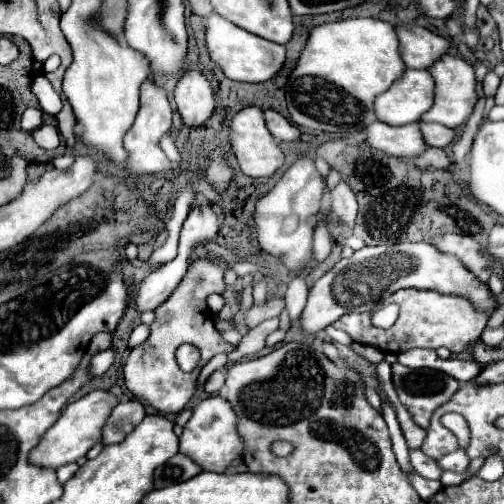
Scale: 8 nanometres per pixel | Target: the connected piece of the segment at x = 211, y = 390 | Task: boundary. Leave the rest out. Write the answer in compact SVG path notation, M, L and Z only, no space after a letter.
M218 368L212 372L212 376L206 380L204 384L204 390L206 394L216 394L220 392L220 388L224 386L224 380L226 380L226 368Z

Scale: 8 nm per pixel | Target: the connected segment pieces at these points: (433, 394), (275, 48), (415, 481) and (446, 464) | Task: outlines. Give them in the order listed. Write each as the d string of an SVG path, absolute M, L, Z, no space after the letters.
M392 364L392 380L398 400L406 406L412 420L420 428L428 428L432 412L450 400L460 384L438 370L414 370L402 364Z
M210 14L204 24L206 24L204 34L206 34L208 54L210 54L212 62L216 62L220 66L220 70L224 72L224 76L228 76L230 80L238 80L238 82L266 82L284 64L284 56L286 56L286 48L284 46L274 44L270 40L264 40L260 36L254 36L254 34L234 26L226 18L220 18L218 14Z
M416 470L408 472L408 482L410 482L410 484L412 484L412 488L420 494L420 498L422 498L422 500L432 498L432 496L442 488L442 484L440 484L440 482L432 482L432 480L426 480L426 478L418 476L418 474L416 474Z
M456 450L452 454L446 454L442 460L438 460L438 466L442 470L454 470L454 472L466 470L468 464L470 464L470 458L464 454L464 450Z

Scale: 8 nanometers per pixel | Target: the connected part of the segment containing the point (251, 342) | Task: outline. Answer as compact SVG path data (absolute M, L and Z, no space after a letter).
M275 317L265 320L261 325L256 326L250 334L246 334L246 338L242 338L242 342L236 346L234 352L230 352L228 356L228 364L242 360L244 356L252 356L256 352L260 352L265 346L265 338L278 329L280 319Z

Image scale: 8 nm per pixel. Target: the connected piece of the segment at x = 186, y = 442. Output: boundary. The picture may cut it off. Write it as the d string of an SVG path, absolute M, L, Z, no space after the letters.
M210 396L196 404L192 418L188 420L180 436L180 452L188 454L208 472L224 472L234 458L242 456L244 442L240 438L240 432L236 430L236 412L222 396Z

